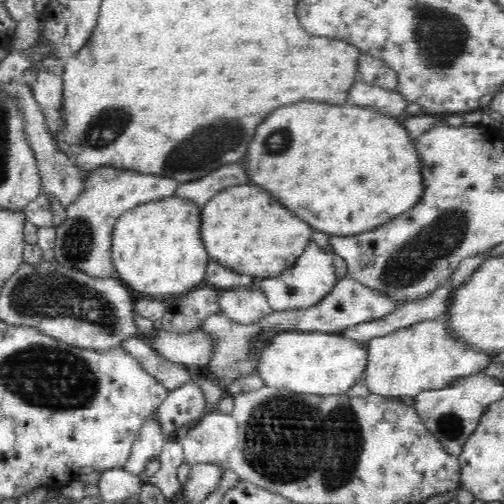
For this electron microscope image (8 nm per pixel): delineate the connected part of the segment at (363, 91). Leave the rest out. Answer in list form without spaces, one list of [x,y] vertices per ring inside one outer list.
[[[362,80],[352,85],[346,102],[350,105],[374,107],[393,117],[400,116],[410,106],[408,99],[396,88],[379,87]]]

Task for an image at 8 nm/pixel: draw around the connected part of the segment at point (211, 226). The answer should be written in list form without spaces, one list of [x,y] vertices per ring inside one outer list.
[[[234,186],[216,194],[202,212],[202,238],[210,258],[254,280],[275,278],[293,268],[312,243],[312,228],[288,212],[260,186]]]

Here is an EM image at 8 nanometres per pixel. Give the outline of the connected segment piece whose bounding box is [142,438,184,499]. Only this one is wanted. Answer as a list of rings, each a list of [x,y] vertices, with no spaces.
[[[172,438],[165,442],[166,448],[158,458],[158,470],[148,475],[148,478],[142,481],[142,485],[151,484],[156,486],[160,488],[166,498],[170,499],[181,487],[180,480],[178,480],[178,467],[183,464],[184,457],[181,443],[177,442],[177,438]]]

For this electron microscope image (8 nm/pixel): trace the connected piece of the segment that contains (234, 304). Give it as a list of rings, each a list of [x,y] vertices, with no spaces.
[[[256,283],[245,288],[220,291],[218,304],[228,318],[243,325],[256,322],[273,311],[267,296]]]

